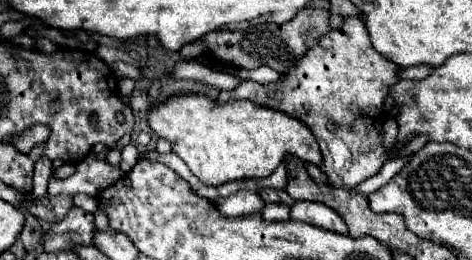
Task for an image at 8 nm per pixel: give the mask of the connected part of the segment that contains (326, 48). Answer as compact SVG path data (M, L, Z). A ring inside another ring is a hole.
M346 17L338 29L326 33L318 45L308 49L282 77L282 83L274 83L274 89L272 83L260 85L254 81L242 81L230 91L220 91L218 103L226 103L230 99L250 99L300 119L310 131L314 131L318 147L324 153L320 171L326 175L326 181L334 187L356 187L358 183L374 177L382 169L384 161L390 159L388 149L382 143L380 115L390 87L400 81L398 65L386 61L372 49L374 47L370 45L364 23L358 17ZM366 133L370 133L370 151L366 141L362 141ZM336 137L342 139L352 153L352 165L346 171L334 171L332 167L328 143Z

